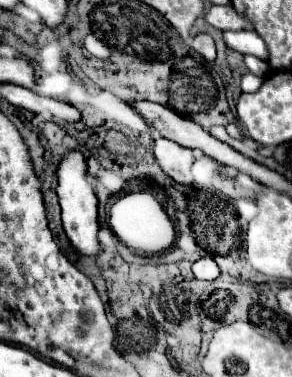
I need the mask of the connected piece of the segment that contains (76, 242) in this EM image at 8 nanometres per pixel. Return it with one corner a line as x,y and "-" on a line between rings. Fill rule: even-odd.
72,149
72,151
64,153
58,163
58,169
56,169
56,177
58,177
56,193
58,193
60,207
62,207
62,225
64,225
64,231
70,239
70,243
82,255
96,255
96,251
98,251
98,219
96,219
98,217
98,211
96,211
98,199
94,195
92,185
86,179
86,173
88,173
86,157
80,151

